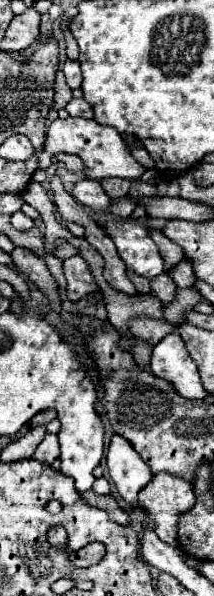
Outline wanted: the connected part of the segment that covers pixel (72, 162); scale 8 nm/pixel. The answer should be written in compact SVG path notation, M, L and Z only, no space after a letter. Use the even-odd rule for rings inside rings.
M62 153L62 155L58 155L56 157L58 161L62 161L66 167L68 167L68 171L72 171L72 173L76 173L76 175L80 175L80 177L84 177L84 179L88 179L86 177L86 173L84 173L84 161L80 159L80 157L76 157L76 155L66 155L66 153Z

